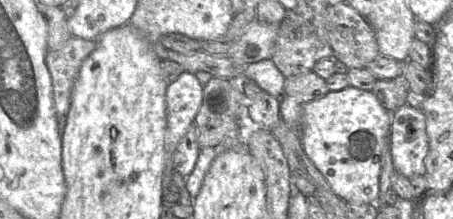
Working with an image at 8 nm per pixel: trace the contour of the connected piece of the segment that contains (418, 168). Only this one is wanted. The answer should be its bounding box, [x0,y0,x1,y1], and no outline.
[389,104,429,178]

